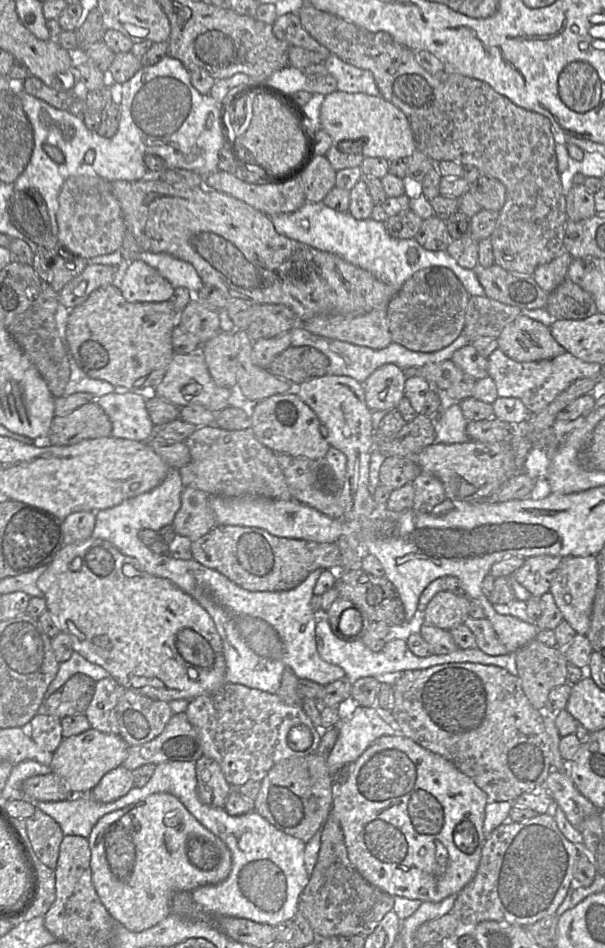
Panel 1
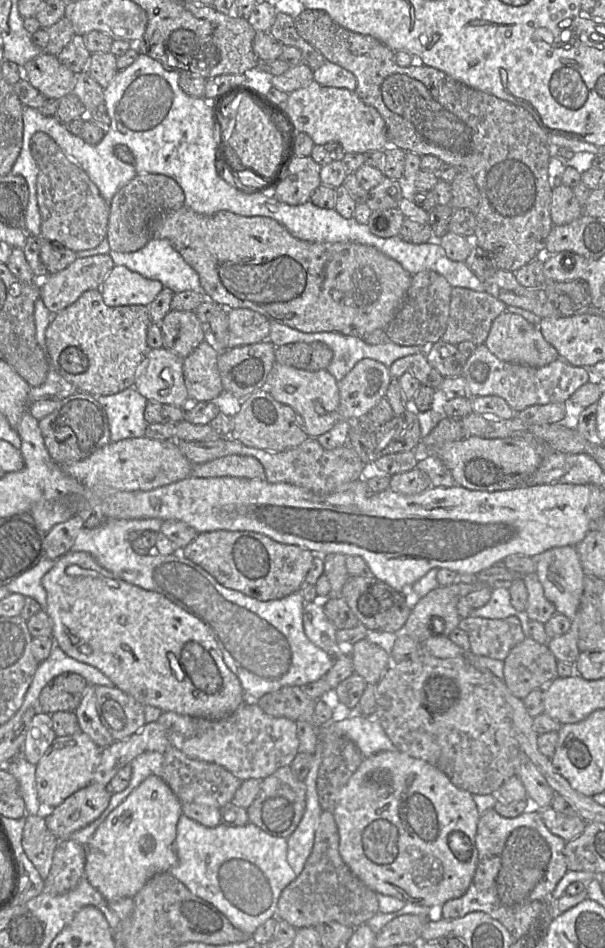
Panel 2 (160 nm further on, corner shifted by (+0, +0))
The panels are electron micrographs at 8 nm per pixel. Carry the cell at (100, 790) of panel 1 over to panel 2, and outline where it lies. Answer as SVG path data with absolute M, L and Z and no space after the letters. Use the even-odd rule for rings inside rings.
M90 783L71 794L55 807L52 813L45 817L46 825L58 840L68 839L71 834L95 821L108 806L110 797L111 793L106 786Z

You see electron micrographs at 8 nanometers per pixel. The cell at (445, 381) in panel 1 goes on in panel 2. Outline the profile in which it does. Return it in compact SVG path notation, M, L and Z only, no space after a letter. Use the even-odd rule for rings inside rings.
M413 354L400 358L388 368L392 379L398 379L403 374L410 373L421 385L435 390L444 380L444 377L428 363L424 354Z

